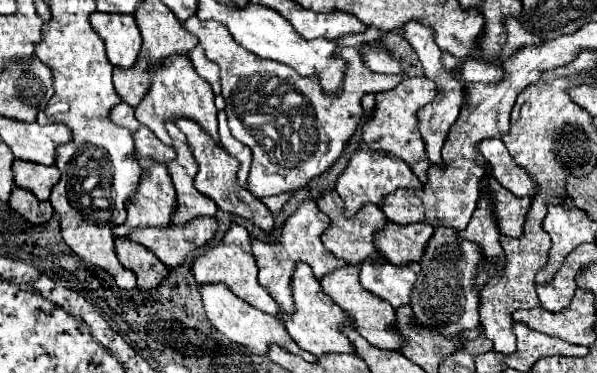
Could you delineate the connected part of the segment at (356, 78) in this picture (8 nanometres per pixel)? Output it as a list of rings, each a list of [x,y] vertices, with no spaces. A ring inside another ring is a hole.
[[[191,16],[187,22],[183,22],[183,26],[199,38],[199,44],[205,48],[207,58],[221,68],[229,128],[231,134],[239,142],[247,144],[253,152],[253,166],[247,184],[251,194],[259,198],[303,188],[311,178],[331,168],[343,154],[345,144],[359,124],[363,112],[361,98],[367,92],[383,92],[395,88],[403,80],[399,74],[393,76],[369,72],[355,48],[342,47],[337,50],[337,56],[347,60],[348,64],[344,87],[337,96],[327,96],[315,78],[303,78],[293,68],[259,58],[235,44],[233,36],[219,22],[203,22],[197,16]],[[251,96],[259,96],[255,98],[255,106],[251,106]],[[283,112],[289,114],[289,144],[275,144],[263,134],[261,126],[273,122]]]

